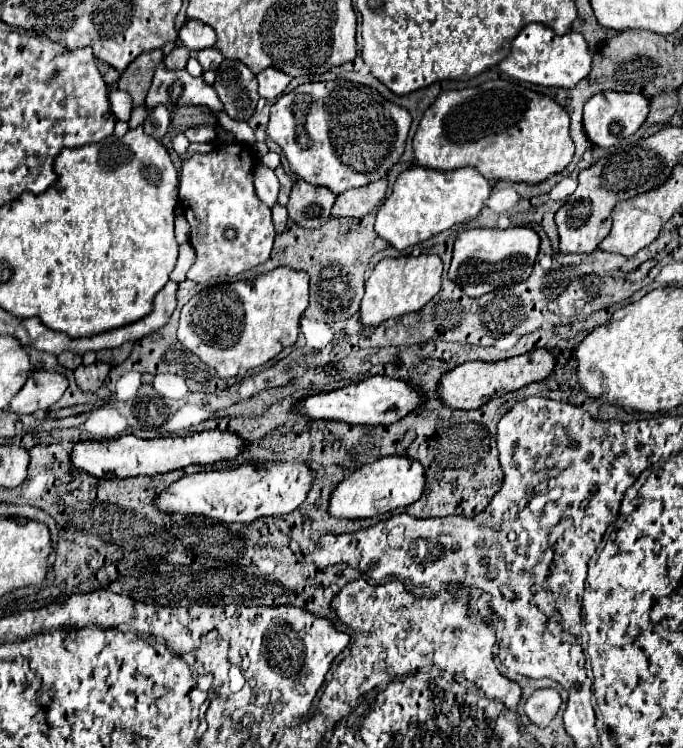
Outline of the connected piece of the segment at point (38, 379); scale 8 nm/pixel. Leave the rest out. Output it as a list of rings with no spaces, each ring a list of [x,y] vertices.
[[[34,371],[28,377],[26,385],[16,393],[8,409],[18,415],[46,411],[50,405],[54,405],[62,397],[66,387],[68,387],[68,381],[64,375],[48,373],[48,371]]]

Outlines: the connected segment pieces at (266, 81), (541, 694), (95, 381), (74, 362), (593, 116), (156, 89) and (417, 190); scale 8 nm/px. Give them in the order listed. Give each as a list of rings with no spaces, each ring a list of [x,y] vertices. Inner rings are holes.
[[[272,67],[260,71],[260,73],[256,75],[256,79],[258,79],[258,93],[260,93],[260,97],[266,99],[266,101],[272,101],[272,99],[280,97],[282,91],[286,89],[286,85],[292,81],[290,75],[282,73],[282,71],[278,71],[278,69],[272,69]]]
[[[536,689],[524,703],[524,713],[538,727],[548,727],[562,705],[556,689]]]
[[[94,363],[94,365],[88,365],[88,367],[80,365],[74,371],[74,379],[84,393],[92,393],[92,391],[98,391],[104,385],[108,371],[110,371],[110,365],[106,365],[106,363]]]
[[[60,353],[60,355],[58,355],[58,361],[60,361],[62,367],[74,371],[74,369],[82,363],[82,357],[78,357],[78,355],[74,355],[74,353]]]
[[[618,91],[596,93],[584,105],[584,131],[592,141],[592,145],[608,149],[616,145],[620,139],[626,139],[640,129],[640,125],[648,117],[648,111],[650,111],[648,107],[650,107],[650,101],[638,93],[618,93]]]
[[[160,65],[154,75],[146,105],[166,105],[170,111],[186,105],[208,105],[212,111],[224,111],[216,91],[208,87],[202,77],[192,77],[186,69],[168,71],[164,65]]]
[[[414,165],[402,171],[392,187],[392,193],[382,203],[376,217],[376,233],[398,251],[418,245],[452,225],[472,221],[484,209],[494,183],[482,177],[474,167],[460,167],[454,171],[432,171]]]

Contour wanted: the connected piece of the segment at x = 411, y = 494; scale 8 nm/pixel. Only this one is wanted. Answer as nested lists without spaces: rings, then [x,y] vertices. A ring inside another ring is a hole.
[[[382,457],[380,461],[366,463],[358,467],[352,475],[348,475],[342,483],[336,485],[328,503],[328,515],[336,519],[370,519],[378,513],[374,507],[376,499],[386,499],[390,509],[408,507],[410,503],[418,501],[424,491],[424,469],[418,461],[410,461],[406,457]]]

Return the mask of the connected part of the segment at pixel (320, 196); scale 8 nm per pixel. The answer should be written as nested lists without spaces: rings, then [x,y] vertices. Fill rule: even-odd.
[[[298,181],[290,193],[286,209],[290,219],[300,227],[318,229],[332,217],[334,201],[336,195],[332,191],[314,187],[306,181]]]

